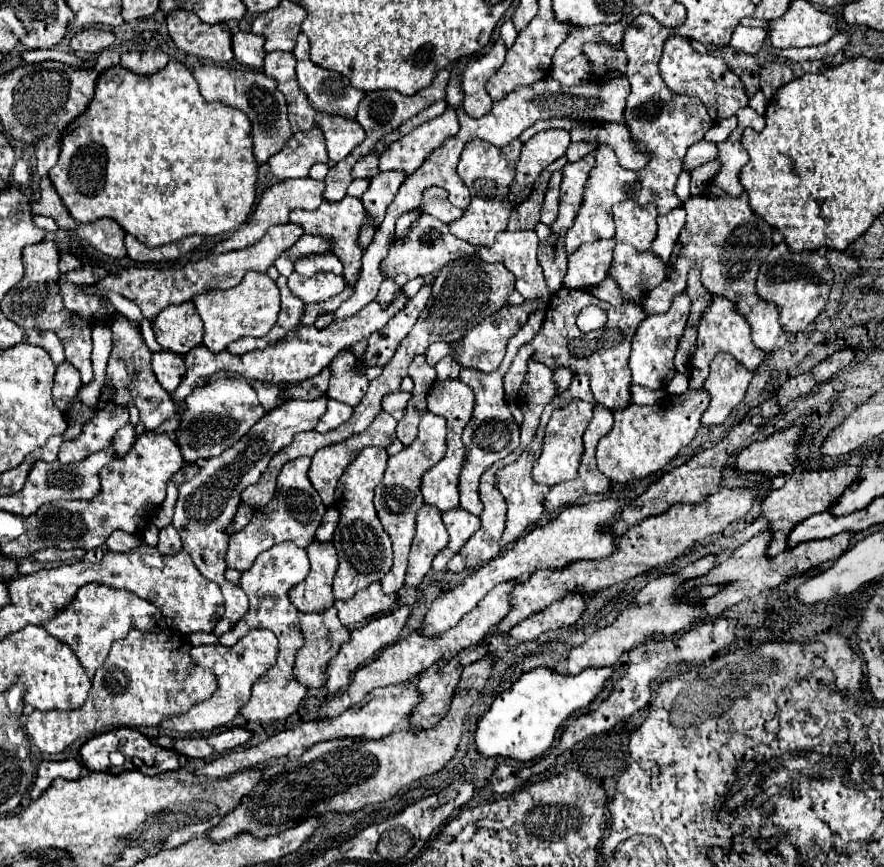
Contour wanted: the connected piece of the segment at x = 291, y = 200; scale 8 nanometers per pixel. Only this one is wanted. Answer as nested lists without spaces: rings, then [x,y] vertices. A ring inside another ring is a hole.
[[[305,177],[305,179],[291,179],[291,181],[281,181],[281,183],[275,183],[271,189],[267,189],[257,205],[257,209],[253,211],[253,215],[245,221],[245,225],[241,225],[229,239],[225,241],[219,241],[211,253],[213,255],[223,255],[223,253],[229,253],[229,251],[235,251],[235,249],[243,249],[243,247],[249,247],[253,243],[257,243],[265,231],[273,225],[285,225],[289,223],[289,213],[293,209],[317,209],[323,201],[323,189],[325,189],[325,183],[323,181],[315,181],[311,177]]]

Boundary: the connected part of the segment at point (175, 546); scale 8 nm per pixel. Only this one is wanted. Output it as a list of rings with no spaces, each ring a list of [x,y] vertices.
[[[173,525],[165,527],[159,531],[159,543],[157,543],[157,549],[161,553],[177,553],[181,547],[181,537],[177,533],[177,529]]]

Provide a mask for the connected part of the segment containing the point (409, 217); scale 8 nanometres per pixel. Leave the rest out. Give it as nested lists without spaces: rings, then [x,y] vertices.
[[[409,211],[409,213],[403,213],[403,215],[397,219],[395,239],[399,239],[399,237],[405,237],[405,235],[409,233],[409,227],[411,227],[411,223],[415,221],[415,217],[419,217],[419,211]]]

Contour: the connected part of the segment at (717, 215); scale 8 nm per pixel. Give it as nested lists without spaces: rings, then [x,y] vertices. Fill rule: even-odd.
[[[747,195],[739,197],[719,197],[719,199],[705,199],[705,197],[691,197],[685,205],[687,223],[681,229],[677,245],[671,253],[667,265],[667,277],[661,285],[651,289],[643,299],[643,311],[647,315],[667,313],[673,305],[675,295],[683,293],[687,275],[693,265],[701,269],[701,283],[703,287],[715,295],[725,297],[735,303],[735,309],[747,319],[751,325],[751,339],[753,345],[765,353],[771,353],[779,341],[781,325],[777,321],[779,309],[775,303],[767,303],[757,297],[755,293],[755,277],[757,271],[773,245],[773,229],[749,207]]]

